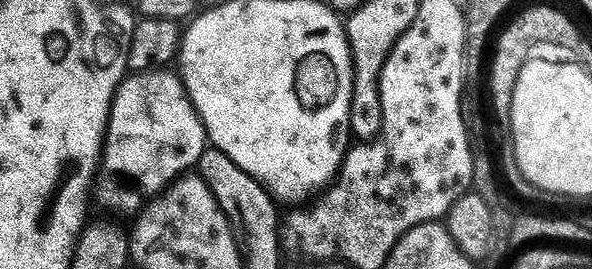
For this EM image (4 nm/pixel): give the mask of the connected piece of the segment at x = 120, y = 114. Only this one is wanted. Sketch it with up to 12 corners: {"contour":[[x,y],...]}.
{"contour":[[181,74],[114,94],[100,175],[133,213],[193,172],[206,126]]}

